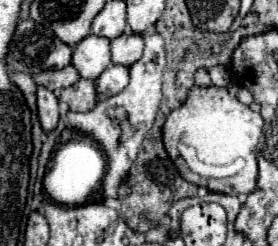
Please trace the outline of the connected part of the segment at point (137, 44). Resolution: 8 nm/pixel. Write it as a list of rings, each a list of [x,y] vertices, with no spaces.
[[[126,32],[112,40],[110,44],[112,50],[112,62],[122,64],[122,66],[132,66],[136,60],[140,60],[142,50],[144,50],[144,38],[142,34],[136,32]]]

